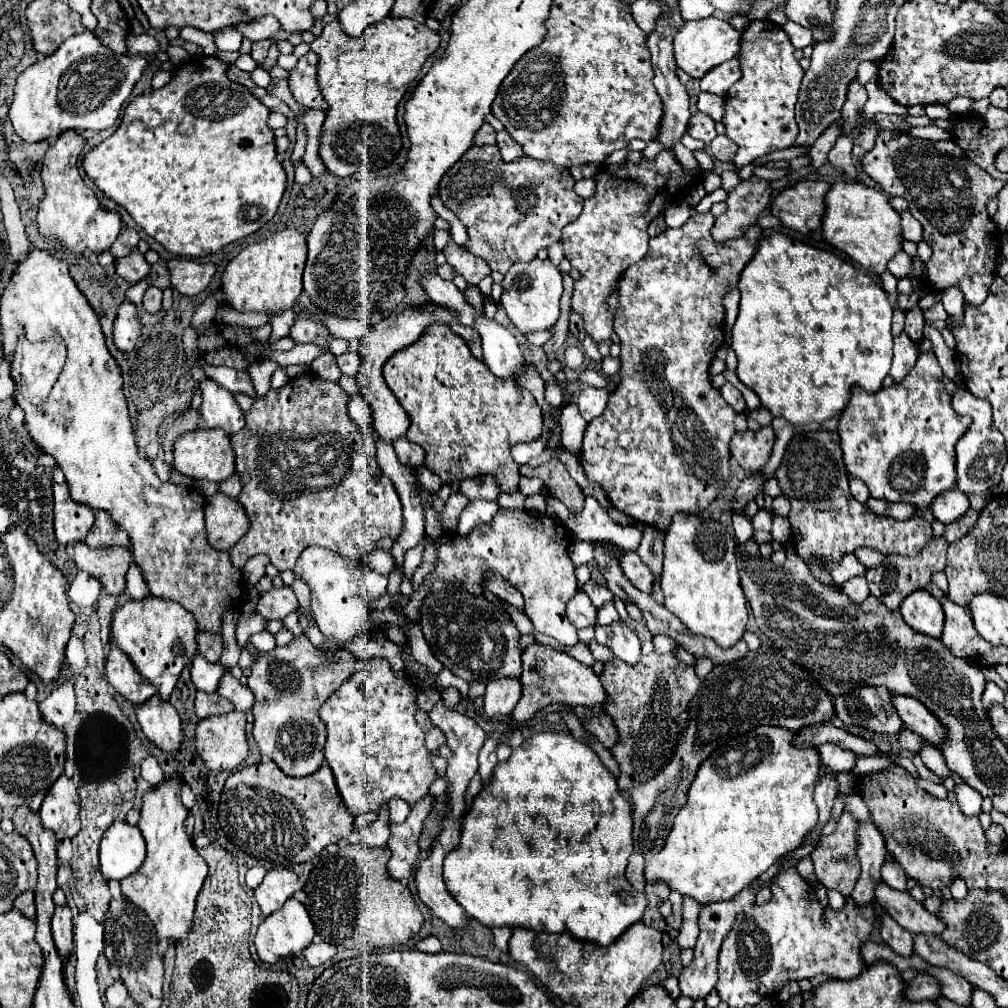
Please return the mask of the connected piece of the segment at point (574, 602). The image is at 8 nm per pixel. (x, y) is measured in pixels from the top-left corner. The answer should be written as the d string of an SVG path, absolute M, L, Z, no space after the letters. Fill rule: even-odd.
M579 591L573 599L569 599L569 603L567 603L567 617L569 617L569 621L571 621L577 629L595 625L597 609L593 607L593 603L591 603L591 599L587 597L585 591Z

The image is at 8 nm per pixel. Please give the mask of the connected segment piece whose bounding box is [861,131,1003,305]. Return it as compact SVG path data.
M881 131L875 141L875 147L861 157L861 165L863 171L873 181L877 181L885 193L893 197L905 197L909 201L911 213L915 215L915 219L921 221L923 239L933 249L933 255L927 261L927 289L943 291L951 285L959 285L967 303L981 305L997 273L995 255L1001 247L1001 239L997 237L997 225L991 223L991 217L987 213L987 201L997 195L997 191L1003 187L1003 181L993 179L979 165L975 165L955 141L917 139L903 131Z

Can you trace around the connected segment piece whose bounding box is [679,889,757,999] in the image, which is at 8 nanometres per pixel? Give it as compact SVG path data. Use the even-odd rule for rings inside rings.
M743 889L739 895L735 895L729 901L721 901L721 903L711 903L711 905L703 905L701 913L699 913L699 937L697 937L697 945L695 945L695 957L691 961L689 967L685 967L679 975L679 987L681 987L681 995L691 997L691 999L705 999L717 983L717 955L719 955L719 947L723 943L723 939L727 937L727 933L731 931L731 925L735 921L735 915L741 913L745 907L753 905L753 895L757 889Z

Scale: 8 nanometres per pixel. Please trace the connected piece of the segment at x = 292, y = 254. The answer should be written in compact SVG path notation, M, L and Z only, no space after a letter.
M283 229L277 231L275 235L271 235L269 239L263 239L259 243L253 243L249 247L245 247L223 271L223 295L225 301L231 303L237 311L261 311L267 313L269 317L277 311L285 311L291 309L295 305L295 301L301 295L301 277L303 277L303 267L305 267L305 259L307 259L307 235L297 231L297 229Z

